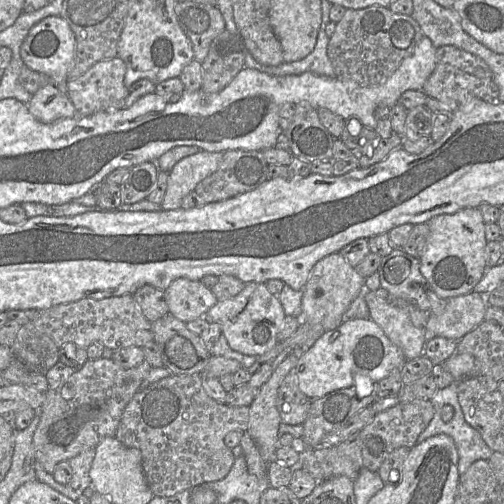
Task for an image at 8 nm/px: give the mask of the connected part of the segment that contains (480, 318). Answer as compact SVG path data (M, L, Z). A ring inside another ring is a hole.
M469 292L447 299L443 313L429 315L425 326L425 340L443 337L459 341L484 321L486 309L490 306L486 295Z

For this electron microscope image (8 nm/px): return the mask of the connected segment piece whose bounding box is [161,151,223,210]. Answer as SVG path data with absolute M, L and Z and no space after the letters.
M199 151L178 161L169 172L167 189L161 203L162 210L174 210L181 207L183 198L192 191L195 186L217 170L221 163L223 152Z

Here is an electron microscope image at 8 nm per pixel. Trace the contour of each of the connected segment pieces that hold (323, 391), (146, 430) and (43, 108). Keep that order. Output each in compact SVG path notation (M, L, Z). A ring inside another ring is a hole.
M351 319L321 335L303 354L294 368L298 388L307 397L317 399L337 390L350 388L356 376L367 376L376 384L395 368L406 363L402 351L394 345L372 319Z
M201 374L193 375L171 375L163 378L146 389L137 391L132 399L126 405L121 419L119 421L115 437L125 446L130 448L136 448L140 451L142 457L142 468L147 481L147 484L154 496L158 497L170 497L179 492L185 490L191 490L205 483L211 483L222 480L229 473L234 461L235 456L233 455L230 448L224 443L225 436L231 431L242 431L245 432L248 429L249 410L247 406L228 406L226 404L217 403L214 399L209 397L202 386Z
M54 83L39 88L27 106L33 117L42 123L53 123L76 115L68 95L60 91Z

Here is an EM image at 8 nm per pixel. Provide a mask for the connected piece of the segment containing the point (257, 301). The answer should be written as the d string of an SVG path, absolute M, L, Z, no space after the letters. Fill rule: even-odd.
M249 282L236 296L218 300L204 317L220 326L231 349L245 355L260 356L278 343L276 337L286 314L278 297L268 291L265 283Z

